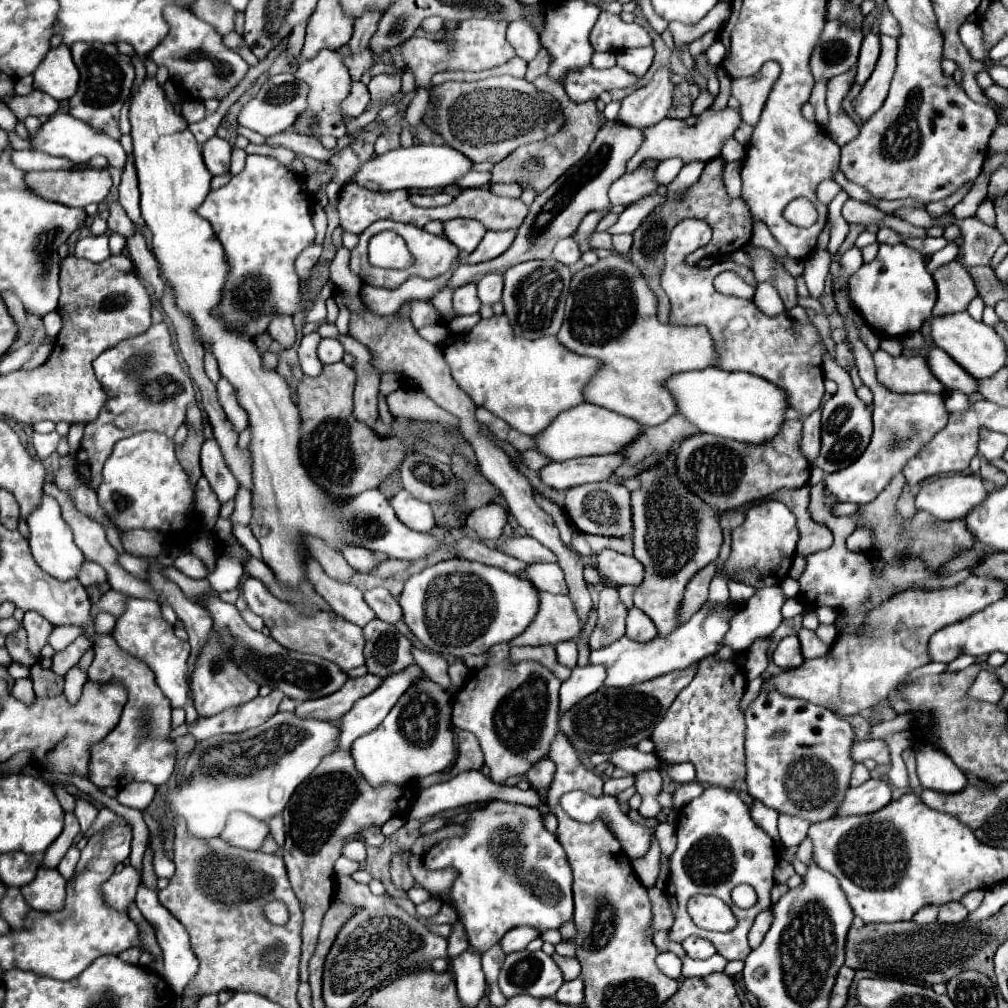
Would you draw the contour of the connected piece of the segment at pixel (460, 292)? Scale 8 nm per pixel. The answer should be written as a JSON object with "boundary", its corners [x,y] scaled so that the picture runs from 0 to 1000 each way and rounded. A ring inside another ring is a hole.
{"boundary":[[[461,282],[449,290],[449,308],[453,312],[473,312],[477,298],[473,296],[473,284]]]}

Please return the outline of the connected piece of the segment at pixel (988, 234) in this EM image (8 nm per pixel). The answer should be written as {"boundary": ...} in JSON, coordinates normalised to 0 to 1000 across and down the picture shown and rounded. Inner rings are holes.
{"boundary":[[[957,216],[957,218],[945,218],[955,232],[955,258],[959,264],[969,264],[969,262],[981,262],[987,248],[997,240],[997,234],[985,226],[975,222],[973,218]]]}

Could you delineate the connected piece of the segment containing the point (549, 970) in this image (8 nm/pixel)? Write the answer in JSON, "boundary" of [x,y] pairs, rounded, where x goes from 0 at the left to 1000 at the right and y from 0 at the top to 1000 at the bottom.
{"boundary":[[[507,944],[495,964],[495,982],[507,990],[525,986],[531,990],[549,990],[557,980],[559,968],[553,956],[541,944]]]}

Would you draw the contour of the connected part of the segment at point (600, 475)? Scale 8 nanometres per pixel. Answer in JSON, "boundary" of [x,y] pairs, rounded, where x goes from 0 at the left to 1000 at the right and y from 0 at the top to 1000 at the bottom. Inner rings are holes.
{"boundary":[[[614,450],[580,452],[580,454],[561,456],[561,458],[545,458],[543,462],[535,466],[535,474],[539,480],[551,486],[563,486],[582,478],[600,476],[604,470],[610,468],[614,460],[616,460]]]}

